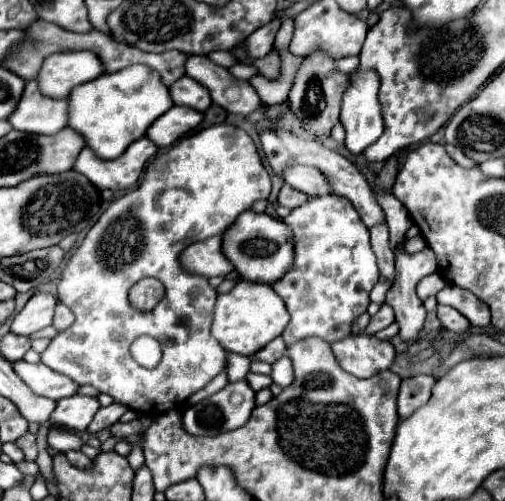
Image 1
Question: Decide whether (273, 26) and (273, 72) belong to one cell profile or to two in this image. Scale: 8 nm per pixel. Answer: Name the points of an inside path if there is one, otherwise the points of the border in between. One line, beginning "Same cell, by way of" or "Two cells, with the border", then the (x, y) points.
Two cells, with the border (247, 60), (264, 58), (265, 56), (267, 56), (267, 54), (269, 54), (269, 52), (271, 52), (272, 49)

